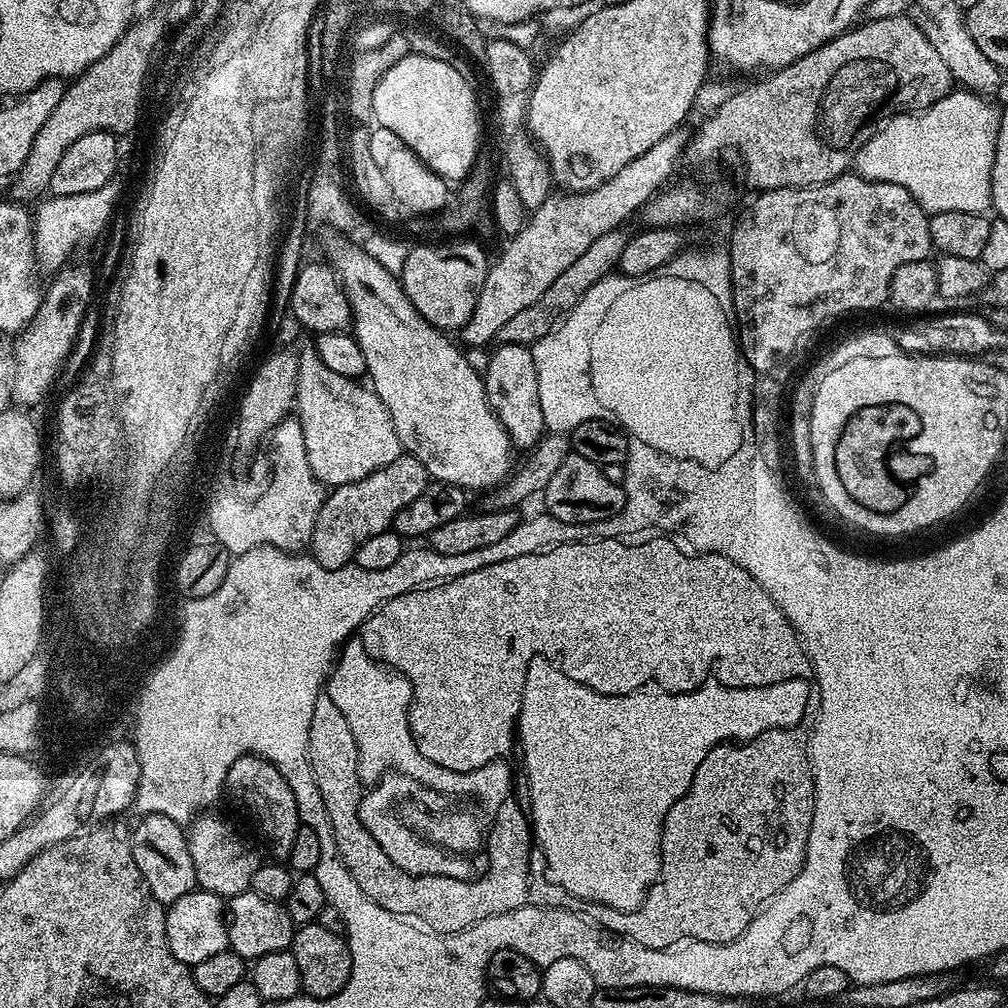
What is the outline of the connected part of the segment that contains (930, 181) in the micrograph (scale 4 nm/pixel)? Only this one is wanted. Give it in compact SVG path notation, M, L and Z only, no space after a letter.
M953 90L919 114L896 114L881 132L865 139L854 157L854 168L867 180L902 186L918 201L924 211L987 213L992 208L992 167L1000 125L1000 108L967 90Z

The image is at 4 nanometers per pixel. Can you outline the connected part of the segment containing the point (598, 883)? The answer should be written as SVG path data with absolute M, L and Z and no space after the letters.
M534 656L524 671L525 688L522 690L520 718L518 721L518 741L524 754L523 769L528 777L526 795L532 803L530 806L531 832L545 858L547 875L551 883L564 887L569 897L589 900L592 904L611 909L613 913L630 914L646 898L652 889L652 883L660 876L660 836L664 833L664 819L670 814L670 808L684 794L692 784L695 771L701 765L703 758L709 753L711 744L719 740L720 736L752 736L761 728L769 725L773 728L797 727L796 723L804 716L808 706L808 699L813 699L814 692L807 679L783 680L777 684L767 684L757 688L732 688L728 684L719 682L705 682L692 692L661 692L659 690L641 690L632 692L628 696L607 696L601 692L590 690L574 678L566 678L562 670L551 659L544 656Z

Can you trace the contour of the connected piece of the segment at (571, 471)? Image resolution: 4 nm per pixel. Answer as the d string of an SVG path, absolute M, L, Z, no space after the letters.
M575 454L565 458L543 490L546 512L561 519L564 524L594 523L618 515L624 508L624 489L604 472L607 471L601 465L590 462L590 458Z

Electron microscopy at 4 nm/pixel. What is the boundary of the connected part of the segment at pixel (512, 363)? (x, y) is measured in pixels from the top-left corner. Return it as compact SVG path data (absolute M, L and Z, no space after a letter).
M500 344L497 352L488 360L488 372L483 373L484 389L488 400L496 409L496 416L508 432L509 438L517 449L533 449L545 435L544 419L542 418L542 402L538 398L538 374L535 373L534 358L531 347L522 344Z

